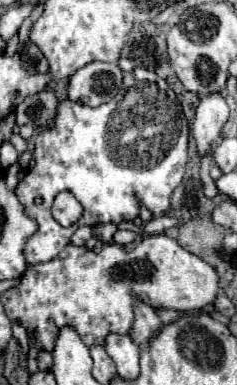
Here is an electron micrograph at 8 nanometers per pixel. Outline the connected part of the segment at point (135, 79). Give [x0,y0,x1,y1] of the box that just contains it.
[17,68,189,264]

